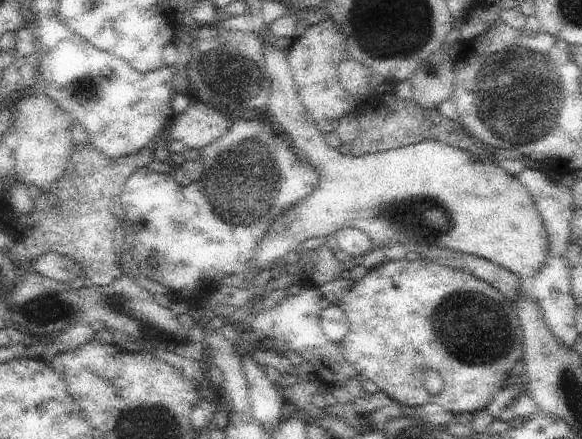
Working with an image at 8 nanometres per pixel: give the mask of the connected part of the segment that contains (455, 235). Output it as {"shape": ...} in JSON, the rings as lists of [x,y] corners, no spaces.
{"shape":[[[265,43],[264,64],[271,80],[267,117],[283,132],[292,147],[302,151],[305,161],[317,170],[319,181],[305,199],[299,201],[298,205],[286,209],[267,230],[251,263],[255,270],[271,268],[277,259],[286,257],[290,251],[301,250],[301,244],[305,239],[331,239],[341,228],[362,229],[375,245],[399,241],[415,251],[423,246],[435,246],[473,254],[499,264],[521,279],[533,280],[542,270],[550,256],[550,237],[532,193],[520,179],[509,175],[491,161],[481,161],[478,155],[469,150],[447,145],[447,142],[433,138],[407,147],[361,157],[355,157],[351,153],[342,154],[337,148],[327,145],[325,134],[302,104],[289,65],[288,50]]]}

